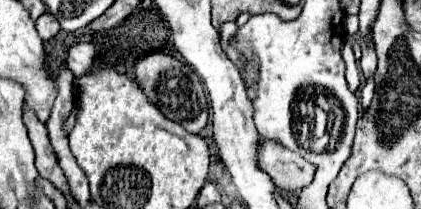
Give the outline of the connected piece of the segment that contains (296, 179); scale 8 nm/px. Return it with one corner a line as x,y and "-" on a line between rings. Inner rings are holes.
262,142
260,164
262,170
266,170
270,178
274,178
274,184
288,192
306,188
314,180
316,172
314,164
306,162
300,154
278,146
276,142

